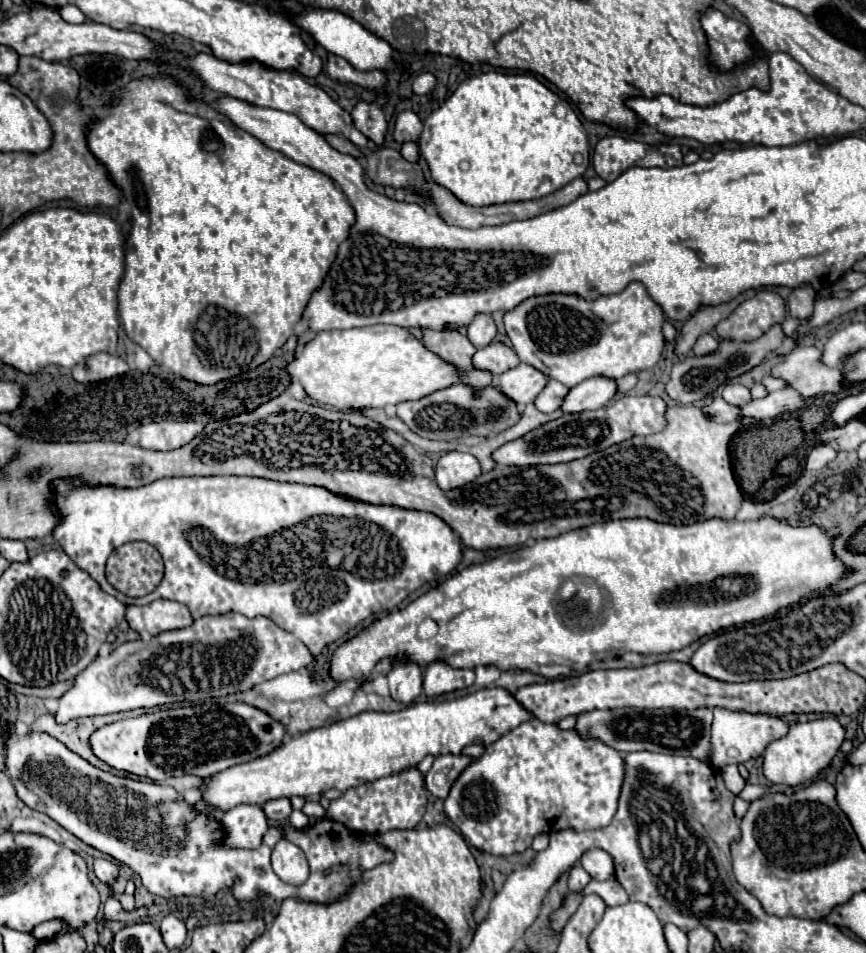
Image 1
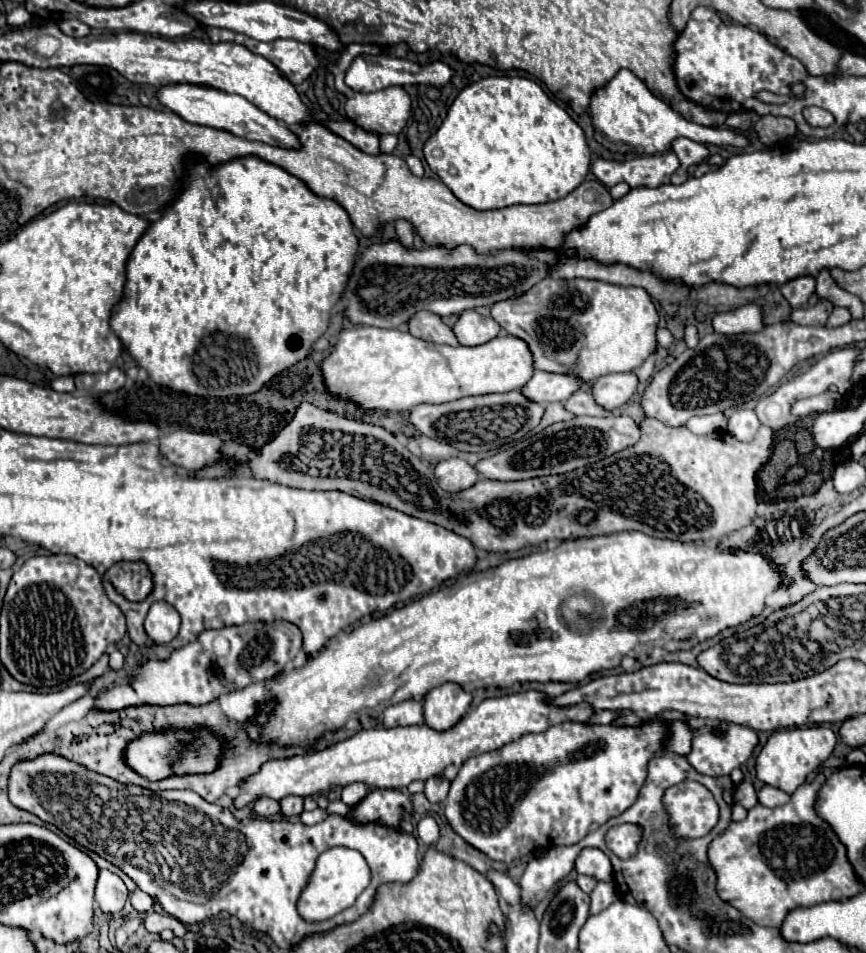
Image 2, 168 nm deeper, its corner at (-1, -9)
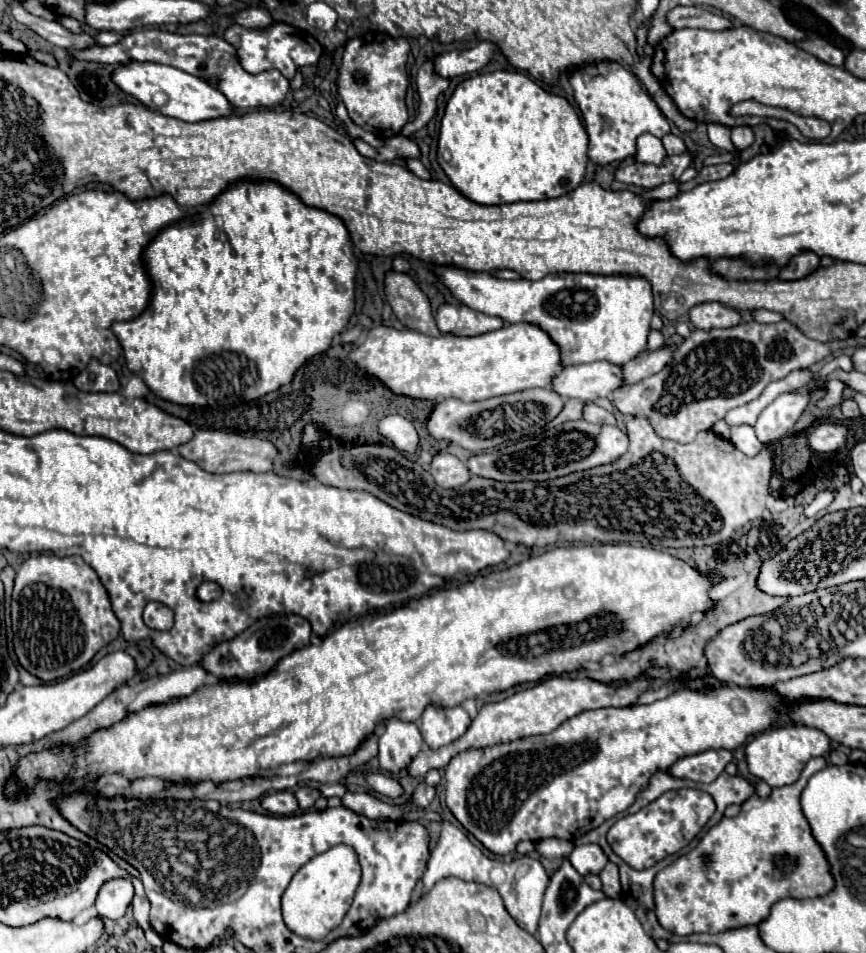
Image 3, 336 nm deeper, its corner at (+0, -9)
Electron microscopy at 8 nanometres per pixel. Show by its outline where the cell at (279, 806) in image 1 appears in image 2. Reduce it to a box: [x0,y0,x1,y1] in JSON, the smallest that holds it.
[279,797,303,819]

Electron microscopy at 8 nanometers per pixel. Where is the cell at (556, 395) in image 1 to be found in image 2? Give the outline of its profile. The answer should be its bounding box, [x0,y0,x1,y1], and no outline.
[563,389,611,417]

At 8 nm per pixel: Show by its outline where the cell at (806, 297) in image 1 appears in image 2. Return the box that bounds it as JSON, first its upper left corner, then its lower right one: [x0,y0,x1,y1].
[781,277,815,309]

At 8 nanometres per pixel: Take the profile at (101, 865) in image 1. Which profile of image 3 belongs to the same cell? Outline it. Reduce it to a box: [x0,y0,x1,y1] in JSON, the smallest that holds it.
[96,879,134,919]

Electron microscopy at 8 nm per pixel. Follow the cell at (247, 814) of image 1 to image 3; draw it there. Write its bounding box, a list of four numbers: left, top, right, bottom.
[262,791,298,815]

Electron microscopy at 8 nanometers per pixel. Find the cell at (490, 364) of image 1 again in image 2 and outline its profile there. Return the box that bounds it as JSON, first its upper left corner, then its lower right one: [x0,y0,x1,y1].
[319,329,533,411]

